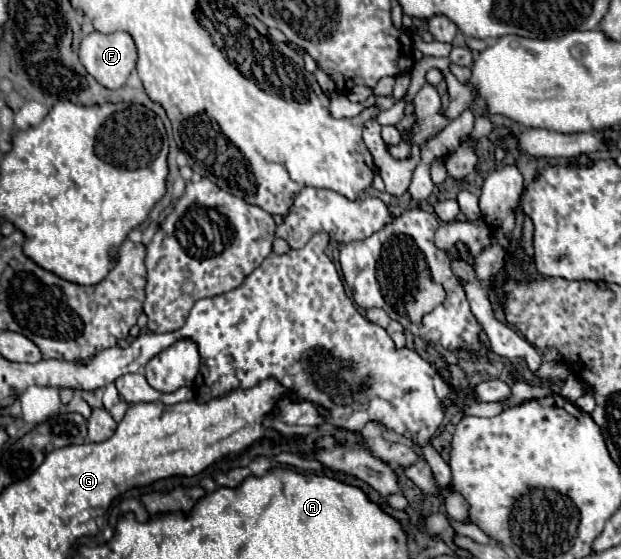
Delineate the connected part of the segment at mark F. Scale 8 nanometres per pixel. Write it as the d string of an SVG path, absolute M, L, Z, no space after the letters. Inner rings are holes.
M90 33L78 51L80 63L104 87L120 89L136 65L136 45L128 33Z

